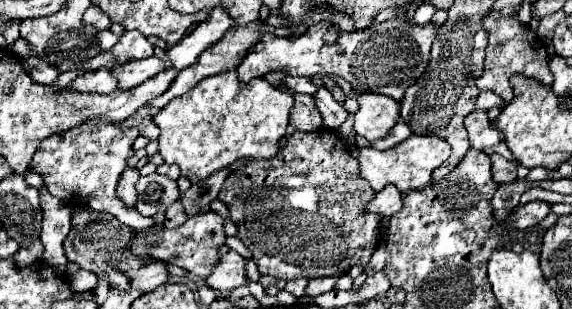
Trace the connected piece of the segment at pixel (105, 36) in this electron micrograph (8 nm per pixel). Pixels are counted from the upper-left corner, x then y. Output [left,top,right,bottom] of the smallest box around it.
[96,31,118,51]

